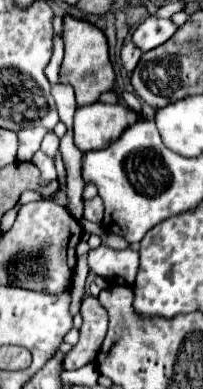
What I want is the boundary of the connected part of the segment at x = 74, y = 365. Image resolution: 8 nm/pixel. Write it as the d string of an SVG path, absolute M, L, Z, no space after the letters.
M87 296L81 304L81 336L77 346L73 346L65 358L63 358L63 370L77 370L85 364L95 362L95 356L103 344L105 332L107 332L107 312L99 298Z

